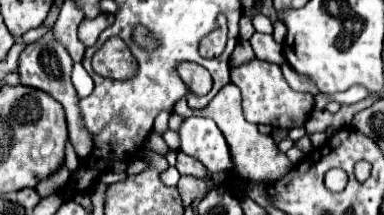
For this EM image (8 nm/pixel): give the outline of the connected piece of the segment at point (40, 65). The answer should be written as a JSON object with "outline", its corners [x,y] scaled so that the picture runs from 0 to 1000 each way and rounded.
{"outline":[[[130,126],[99,191],[68,209],[68,228],[52,247],[52,302],[47,302],[47,349],[52,349],[52,386],[73,395],[73,405],[94,405],[109,414],[120,433],[130,433],[146,470],[161,479],[167,516],[172,516],[172,553],[177,553],[177,600],[182,600],[182,665],[193,674],[193,702],[203,721],[203,740],[224,740],[240,702],[240,628],[229,628],[214,535],[208,535],[208,498],[203,498],[203,433],[182,377],[182,330],[188,330],[188,274],[172,237],[172,219],[161,200],[151,200],[141,181],[141,135]]]}

